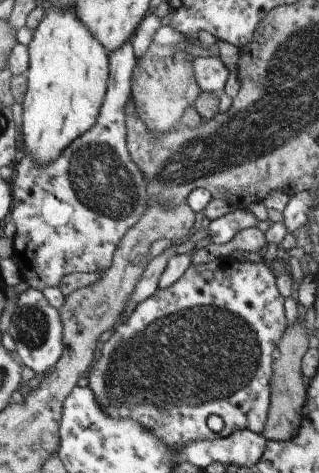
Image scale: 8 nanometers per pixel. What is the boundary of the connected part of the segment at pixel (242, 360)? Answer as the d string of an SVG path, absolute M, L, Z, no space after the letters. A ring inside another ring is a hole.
M220 257L205 264L191 265L174 285L166 289L158 288L154 295L151 295L146 301L142 301L134 312L116 327L114 335L102 344L100 348L102 355L88 371L88 388L92 389L96 401L100 402L100 407L110 417L140 421L144 427L152 429L160 439L164 439L166 445L170 445L170 449L180 449L182 445L194 443L194 441L220 439L235 430L250 430L261 434L264 431L264 419L266 419L266 409L268 409L268 379L270 379L272 353L276 351L276 345L280 341L285 327L282 297L274 287L274 275L270 273L268 265L262 263L262 259L260 263L248 263L248 261ZM210 415L218 415L223 419L224 427L221 431L212 431L208 427Z

